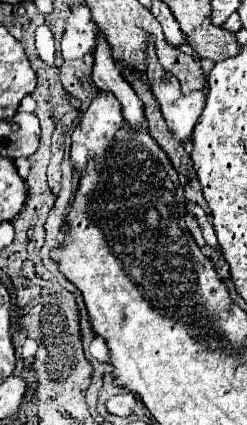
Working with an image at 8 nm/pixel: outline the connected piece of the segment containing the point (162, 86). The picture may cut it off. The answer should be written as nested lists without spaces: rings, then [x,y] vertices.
[[[148,39],[148,51],[146,51],[146,59],[148,59],[148,69],[146,69],[146,79],[150,83],[150,89],[156,97],[156,101],[160,103],[160,109],[162,109],[162,115],[168,123],[168,131],[180,141],[180,143],[186,143],[192,139],[194,135],[194,125],[198,123],[198,117],[202,115],[204,107],[206,107],[206,89],[200,89],[200,91],[192,91],[192,93],[182,93],[180,85],[178,85],[178,79],[170,73],[166,73],[162,69],[162,65],[158,65],[158,57],[156,57],[156,51],[154,51],[154,45],[152,45],[152,39]]]

